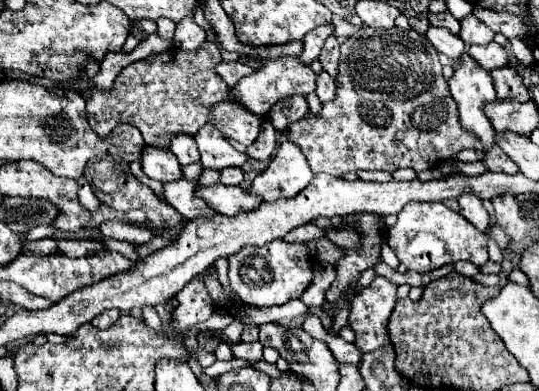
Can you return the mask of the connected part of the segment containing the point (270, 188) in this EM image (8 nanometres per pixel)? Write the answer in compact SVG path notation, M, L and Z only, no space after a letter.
M280 133L272 161L250 183L250 191L258 195L262 201L290 199L298 191L302 191L312 177L314 175L300 147L296 147L296 143L292 143L286 133Z

